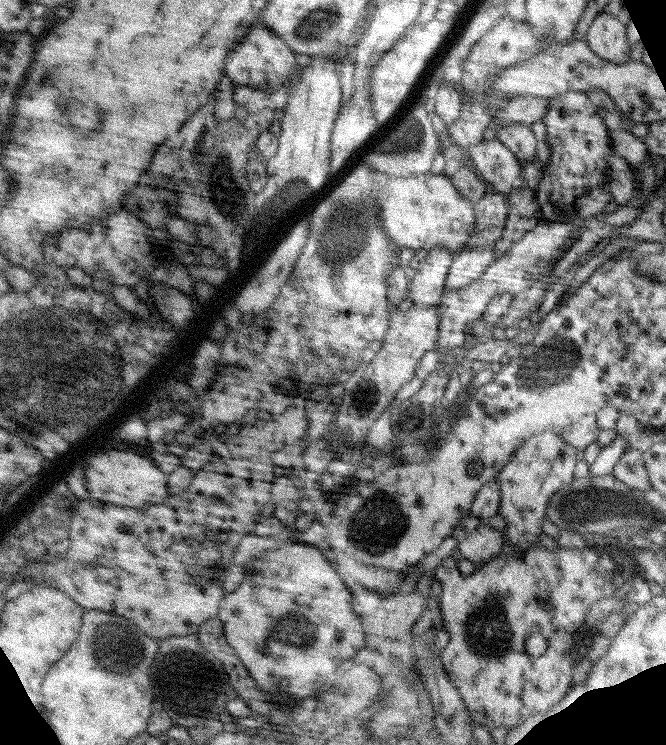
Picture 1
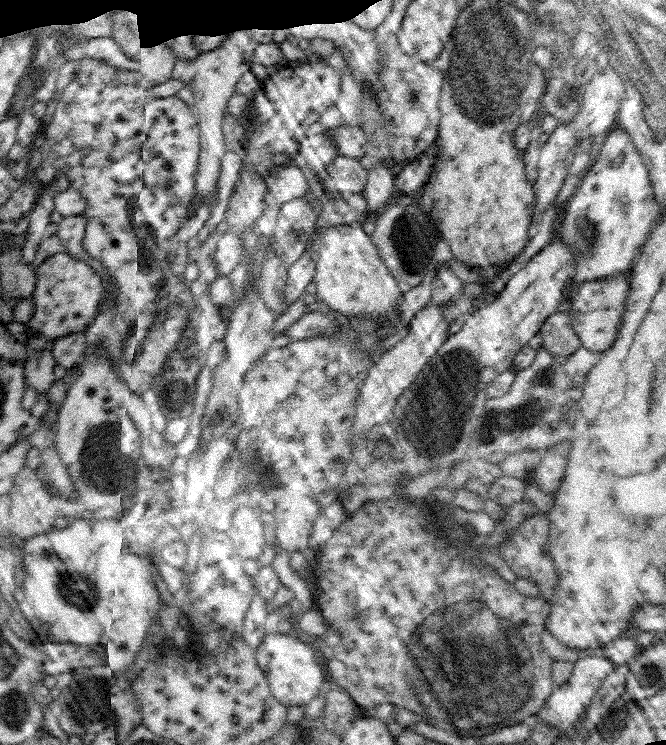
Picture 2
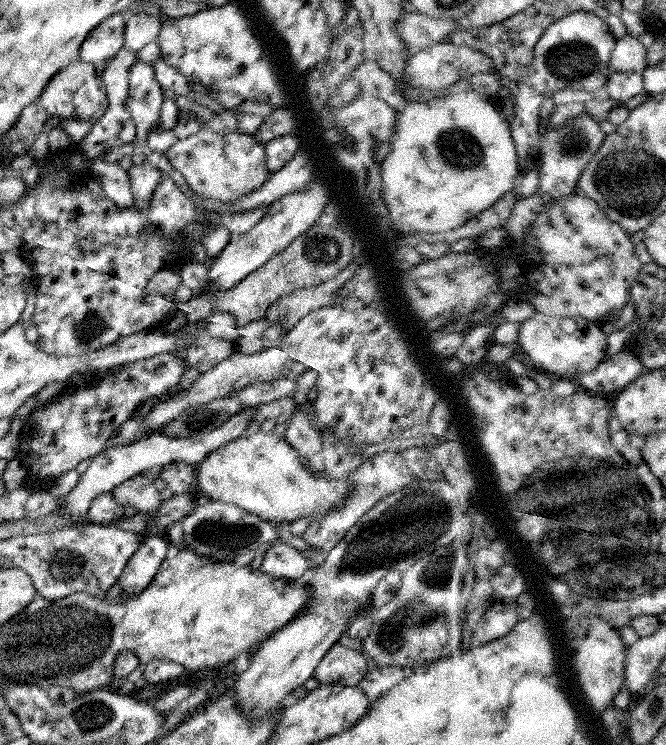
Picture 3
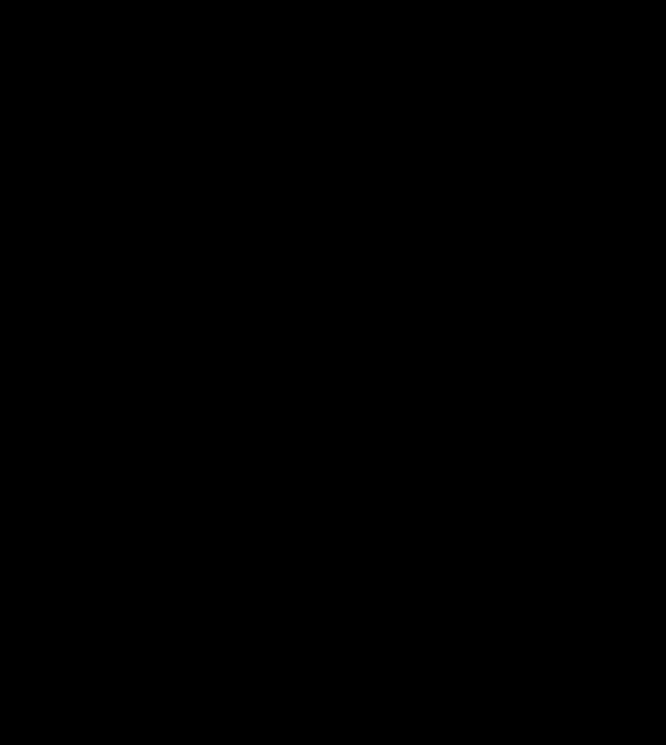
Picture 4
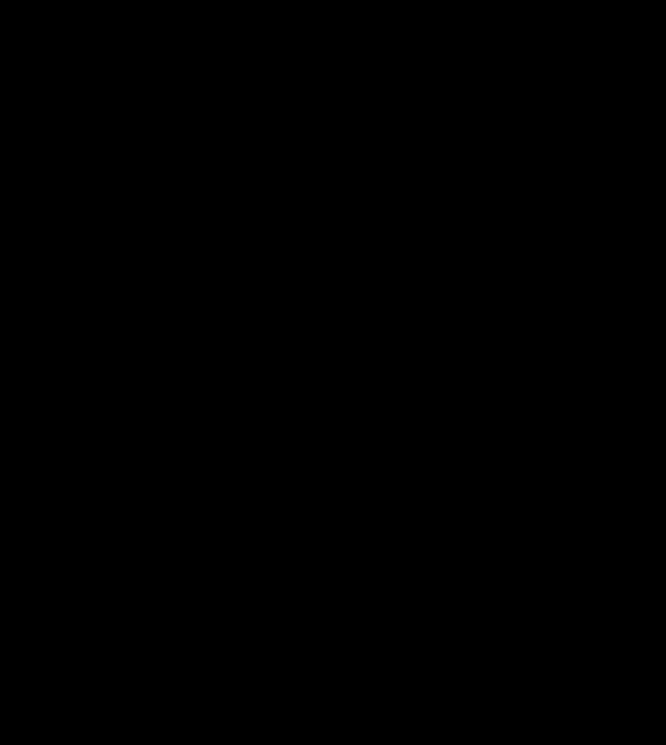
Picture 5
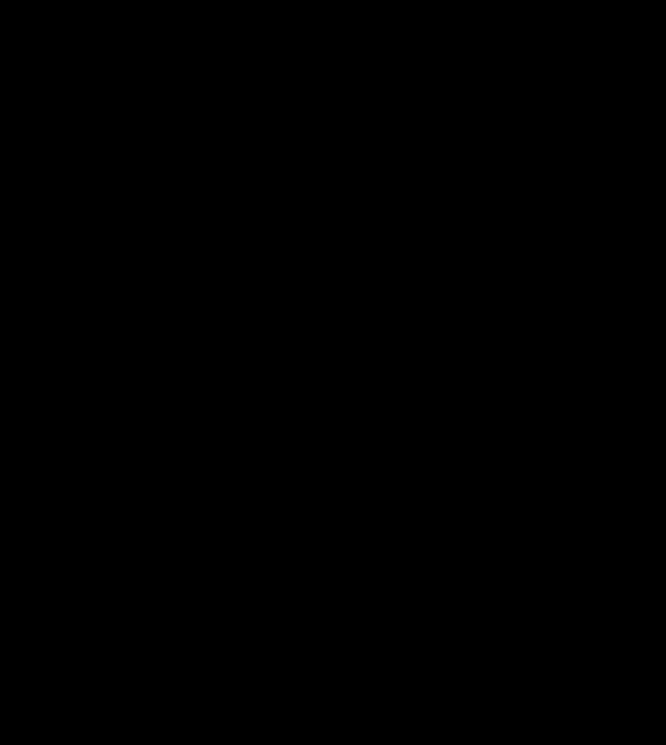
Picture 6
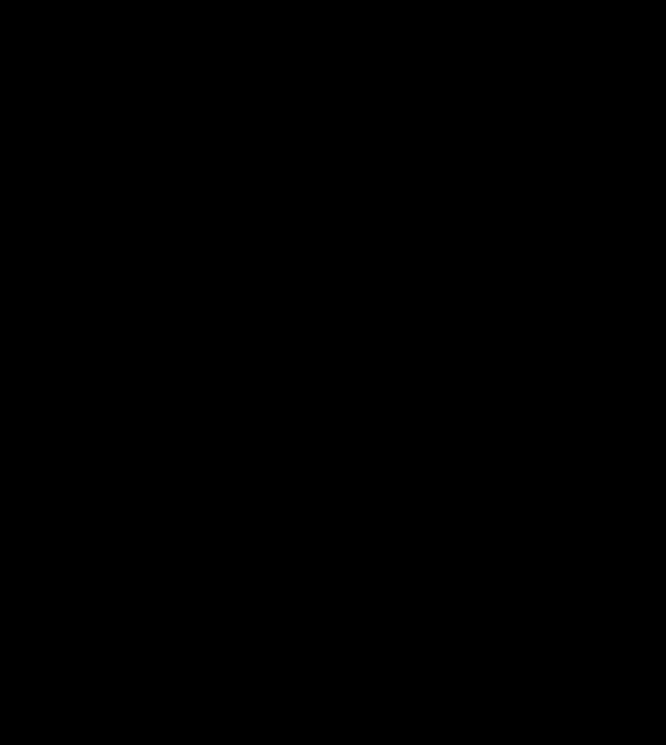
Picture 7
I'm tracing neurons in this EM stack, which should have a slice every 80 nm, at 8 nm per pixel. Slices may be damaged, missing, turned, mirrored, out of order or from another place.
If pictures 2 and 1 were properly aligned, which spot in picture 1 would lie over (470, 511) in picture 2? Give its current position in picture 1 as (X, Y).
(180, 276)

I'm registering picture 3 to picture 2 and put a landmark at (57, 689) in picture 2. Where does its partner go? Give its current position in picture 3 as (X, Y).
(554, 106)

